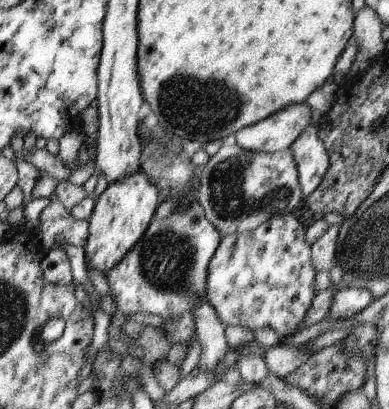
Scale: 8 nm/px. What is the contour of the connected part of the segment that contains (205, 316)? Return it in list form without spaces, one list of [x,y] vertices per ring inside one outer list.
[[[204,300],[204,304],[196,307],[195,317],[197,318],[196,337],[202,346],[200,354],[199,371],[216,370],[220,360],[228,352],[228,342],[225,337],[226,326],[219,320],[215,309]]]

